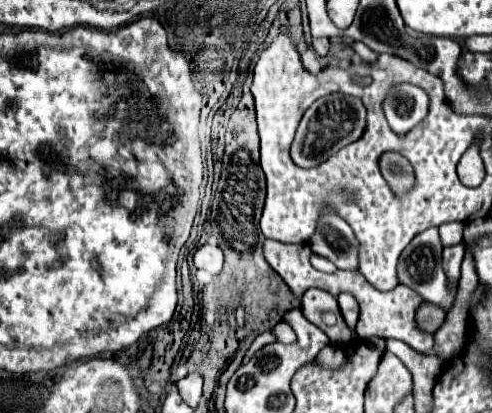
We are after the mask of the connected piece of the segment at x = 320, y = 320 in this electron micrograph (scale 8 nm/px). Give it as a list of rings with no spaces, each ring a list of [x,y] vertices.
[[[311,288],[307,290],[307,294],[303,294],[301,306],[303,306],[303,314],[329,336],[331,344],[343,344],[353,340],[355,332],[347,326],[339,310],[337,298],[331,296],[329,292]]]

